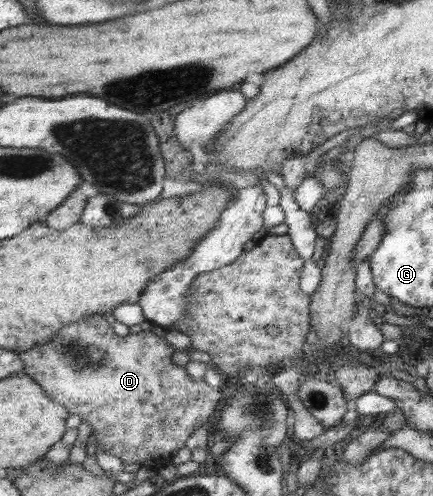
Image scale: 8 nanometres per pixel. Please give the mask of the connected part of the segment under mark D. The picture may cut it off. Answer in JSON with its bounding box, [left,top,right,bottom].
[18,314,224,470]

